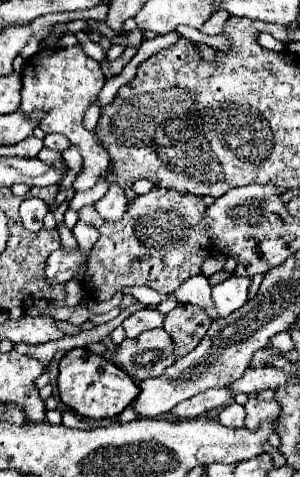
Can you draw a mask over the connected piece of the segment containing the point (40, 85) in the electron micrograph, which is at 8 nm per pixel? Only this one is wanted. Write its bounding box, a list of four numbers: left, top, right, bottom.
[21,45,109,191]

